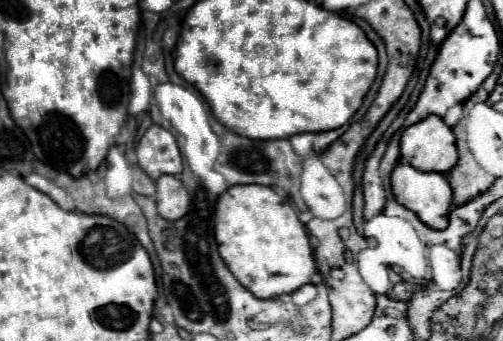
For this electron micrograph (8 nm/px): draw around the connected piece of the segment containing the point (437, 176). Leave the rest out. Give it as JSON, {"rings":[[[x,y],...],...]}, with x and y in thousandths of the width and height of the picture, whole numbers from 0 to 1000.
{"rings":[[[791,478],[775,513],[779,566],[795,601],[823,619],[839,654],[847,654],[859,672],[887,672],[891,666],[891,625],[899,613],[899,554],[879,507],[843,507],[815,484]]]}

